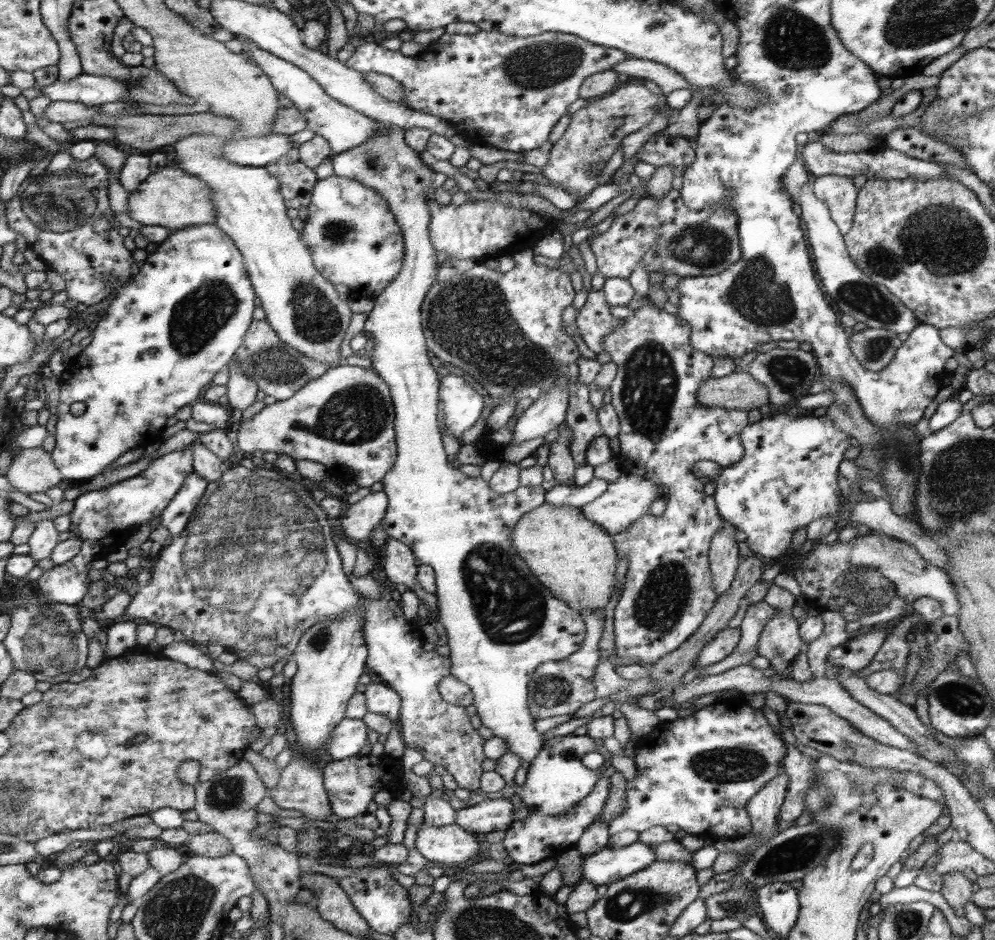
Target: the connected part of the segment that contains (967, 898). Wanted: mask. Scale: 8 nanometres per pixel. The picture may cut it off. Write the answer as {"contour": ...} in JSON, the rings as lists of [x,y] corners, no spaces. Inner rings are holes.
{"contour":[[[947,872],[944,875],[944,882],[940,893],[948,901],[948,904],[954,909],[956,916],[965,916],[964,905],[973,900],[973,893],[976,884],[971,882],[961,872]]]}

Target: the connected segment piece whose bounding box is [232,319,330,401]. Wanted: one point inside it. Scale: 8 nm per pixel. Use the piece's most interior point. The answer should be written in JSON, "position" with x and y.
{"position":[279,370]}

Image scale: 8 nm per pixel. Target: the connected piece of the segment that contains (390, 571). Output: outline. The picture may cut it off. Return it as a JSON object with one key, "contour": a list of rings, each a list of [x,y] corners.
{"contour":[[[388,537],[384,561],[384,574],[393,585],[404,584],[407,590],[414,591],[414,584],[418,579],[419,563],[410,545],[401,540]]]}

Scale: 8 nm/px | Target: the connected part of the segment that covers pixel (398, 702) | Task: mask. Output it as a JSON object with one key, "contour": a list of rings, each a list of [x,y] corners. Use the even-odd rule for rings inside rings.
{"contour":[[[371,681],[364,690],[366,707],[368,711],[390,718],[399,718],[402,711],[403,698],[396,693],[396,690],[388,685]]]}

